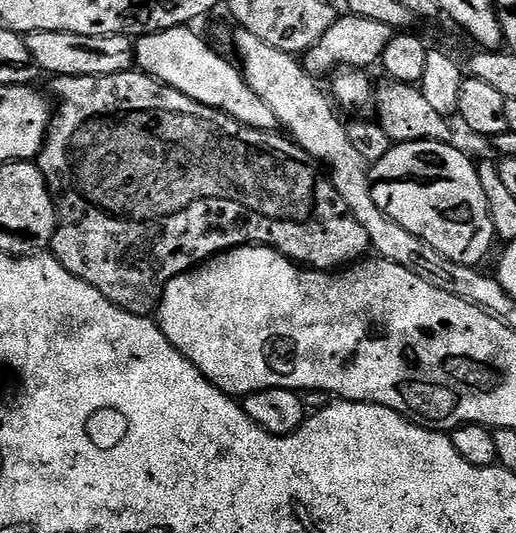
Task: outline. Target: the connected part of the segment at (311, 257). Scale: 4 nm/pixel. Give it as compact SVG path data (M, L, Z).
M140 69L95 77L59 75L52 80L52 83L55 110L49 120L49 131L45 135L41 154L35 160L37 168L43 173L49 195L57 206L57 228L53 234L51 254L61 262L63 269L67 269L67 273L99 289L99 293L103 293L103 297L107 297L107 301L111 301L119 309L132 315L152 316L160 304L165 286L170 281L185 271L193 270L197 264L204 263L206 259L212 259L214 255L230 251L233 247L246 245L273 247L294 263L304 265L314 271L344 268L346 265L358 262L370 250L367 229L363 229L363 225L355 221L343 197L337 195L332 182L322 172L321 176L316 171L318 168L315 166L315 160L298 143L293 142L284 134L277 135L276 130L260 131L254 127L242 127L229 115L224 115L222 111L216 111L213 107L187 97L181 91L158 83L156 79L146 75Z

